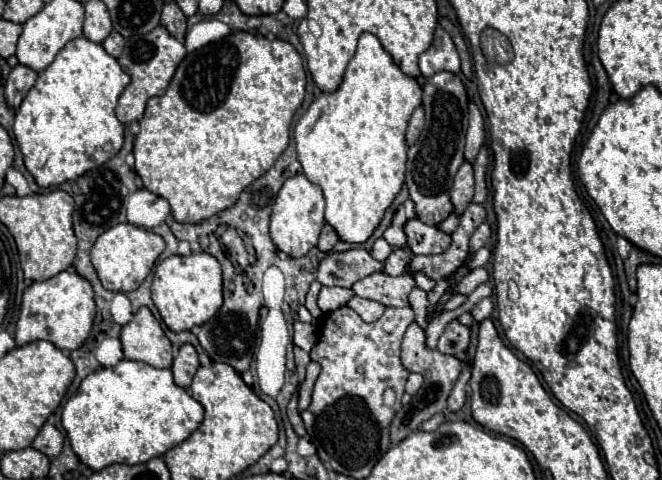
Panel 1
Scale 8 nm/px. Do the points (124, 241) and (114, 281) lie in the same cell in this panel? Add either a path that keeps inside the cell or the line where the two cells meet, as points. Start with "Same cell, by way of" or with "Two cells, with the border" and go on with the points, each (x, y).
Same cell, by way of (116, 279)

